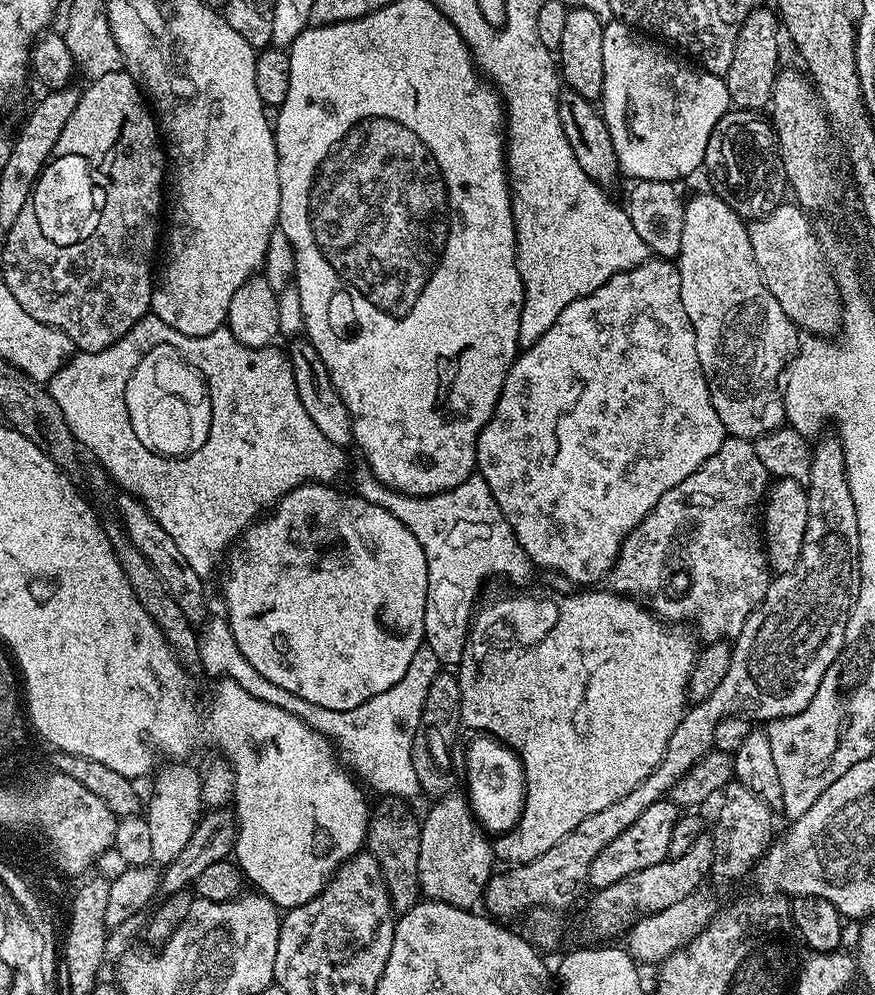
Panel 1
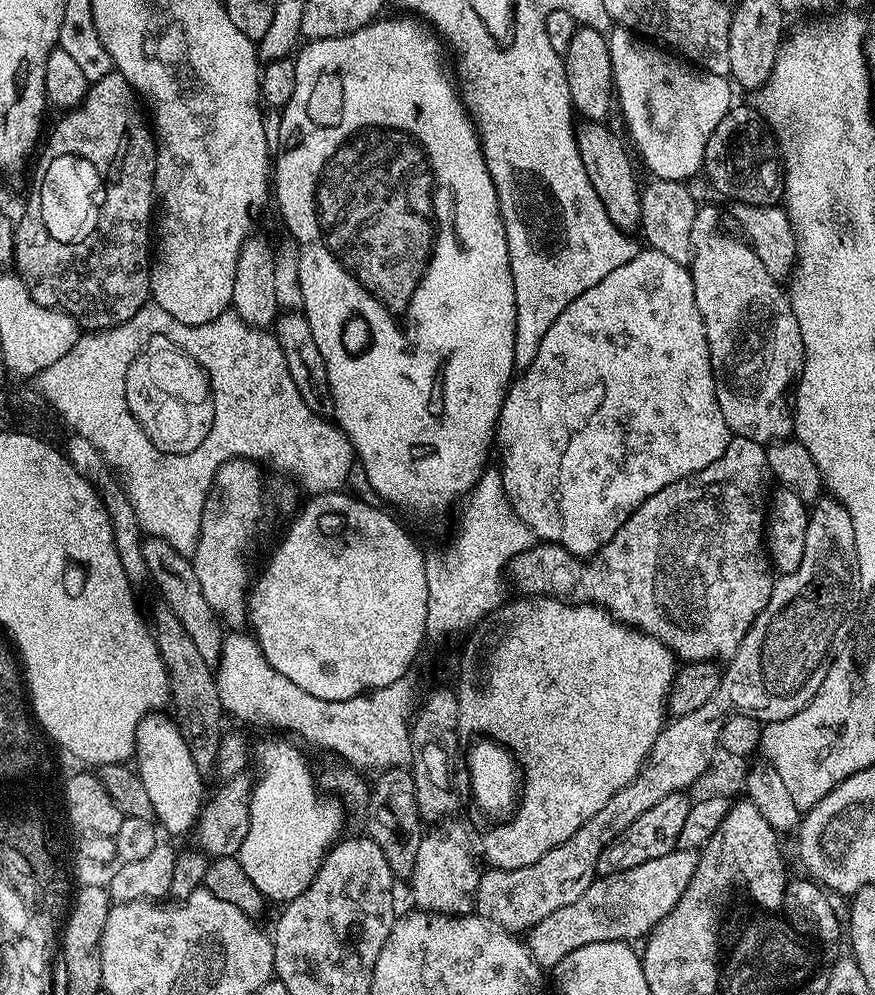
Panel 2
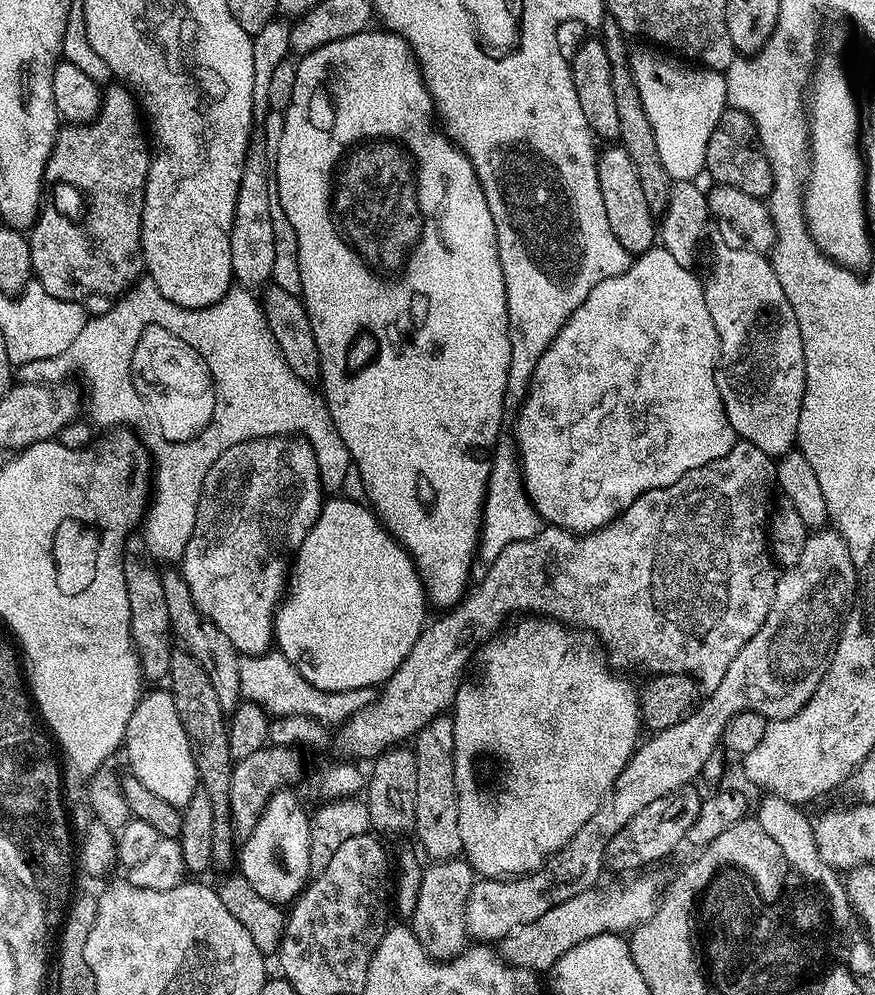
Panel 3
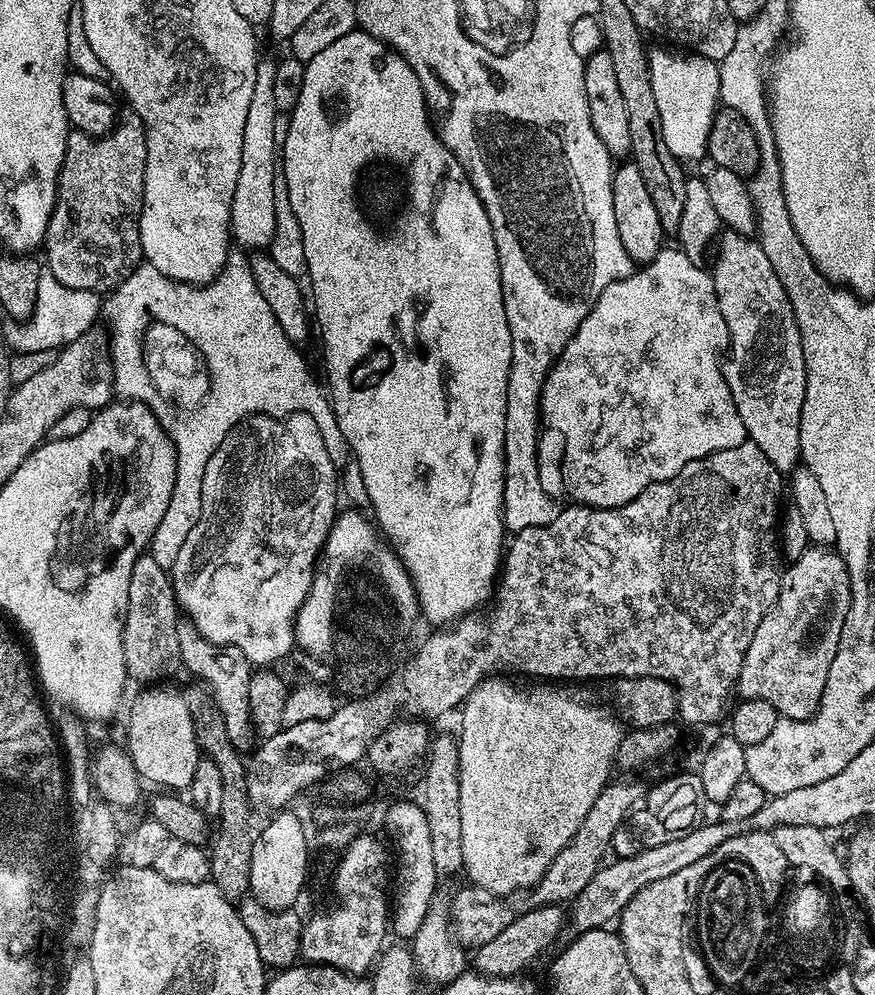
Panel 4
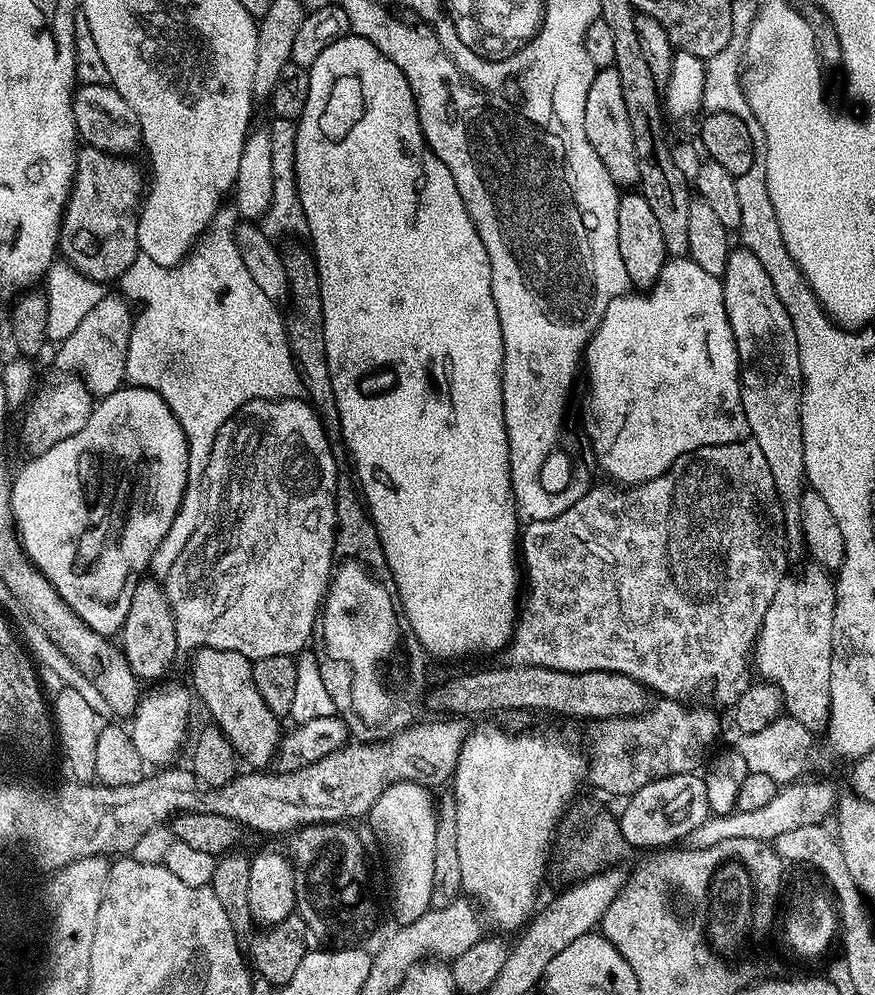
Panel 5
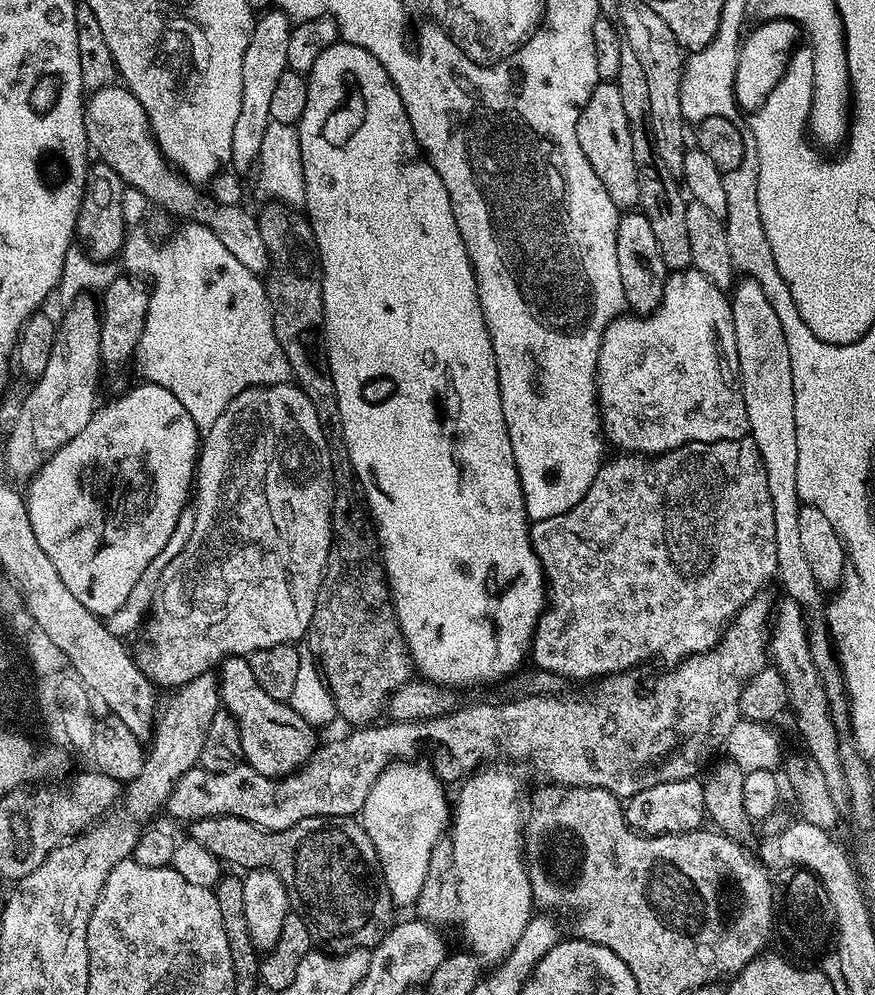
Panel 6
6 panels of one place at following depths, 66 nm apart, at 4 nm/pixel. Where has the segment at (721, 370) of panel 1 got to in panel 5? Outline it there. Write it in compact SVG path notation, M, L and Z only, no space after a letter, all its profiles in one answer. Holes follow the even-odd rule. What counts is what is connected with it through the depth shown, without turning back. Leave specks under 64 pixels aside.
M736 246L728 253L728 265L722 277L724 286L724 305L726 306L726 314L730 322L730 330L734 334L734 342L738 350L738 358L740 359L740 397L742 398L742 410L746 410L746 422L748 423L748 431L751 439L758 442L762 454L766 457L766 463L770 466L770 474L774 474L774 486L776 493L780 499L780 511L784 522L784 538L787 551L791 557L796 558L799 552L803 551L804 535L802 534L801 518L802 518L802 494L806 490L806 473L804 470L804 443L802 442L802 426L800 425L800 392L801 392L801 374L798 354L798 338L795 337L794 326L791 322L791 316L786 310L786 306L776 293L776 284L771 280L770 274L767 273L764 261L759 260L749 248Z

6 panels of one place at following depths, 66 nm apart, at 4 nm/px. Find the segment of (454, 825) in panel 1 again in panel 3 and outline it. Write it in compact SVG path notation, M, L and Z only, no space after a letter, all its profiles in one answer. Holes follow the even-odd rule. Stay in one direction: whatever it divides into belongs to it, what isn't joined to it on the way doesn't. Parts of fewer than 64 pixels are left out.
M467 859L438 860L427 865L420 874L420 889L416 907L411 909L410 927L422 946L433 958L451 958L460 955L469 939L465 928L466 906L476 883L477 873L472 871Z

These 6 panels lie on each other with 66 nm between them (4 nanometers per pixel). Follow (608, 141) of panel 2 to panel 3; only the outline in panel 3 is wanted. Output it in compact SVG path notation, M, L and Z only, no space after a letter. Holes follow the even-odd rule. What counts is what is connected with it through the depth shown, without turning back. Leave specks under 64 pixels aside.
M608 146L608 148L599 153L596 157L596 169L598 170L598 182L602 190L602 206L606 206L606 218L610 221L610 230L614 230L614 238L622 242L622 246L628 252L639 254L653 247L658 240L658 220L647 205L645 191L642 190L641 183L638 180L638 171L636 171L634 162L631 161L630 154L621 146Z

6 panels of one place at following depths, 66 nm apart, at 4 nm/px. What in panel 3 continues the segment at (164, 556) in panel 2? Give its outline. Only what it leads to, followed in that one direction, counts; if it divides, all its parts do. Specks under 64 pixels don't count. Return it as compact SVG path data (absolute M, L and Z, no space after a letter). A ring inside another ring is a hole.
M161 571L160 578L162 589L165 590L166 594L169 622L175 639L177 641L180 639L184 643L181 644L183 651L190 653L200 663L202 670L208 672L209 678L214 682L214 690L218 696L235 696L240 700L242 696L239 682L241 653L236 651L236 647L230 642L230 638L226 638L226 634L222 634L222 630L218 630L218 626L214 626L196 608L190 594L190 586L186 586L183 575L179 571Z

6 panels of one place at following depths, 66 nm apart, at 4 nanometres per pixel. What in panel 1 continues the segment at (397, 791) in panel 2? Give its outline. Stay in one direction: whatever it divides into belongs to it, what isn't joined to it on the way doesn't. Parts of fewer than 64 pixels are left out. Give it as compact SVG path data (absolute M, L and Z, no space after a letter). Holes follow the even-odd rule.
M394 798L373 811L368 825L367 851L377 859L390 903L395 913L402 913L419 903L421 897L418 882L418 850L420 849L419 825L408 818L407 806L401 799Z

